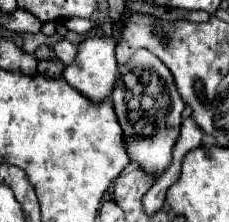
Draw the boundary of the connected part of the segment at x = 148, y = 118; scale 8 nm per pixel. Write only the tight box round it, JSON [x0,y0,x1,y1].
[111,48,185,176]

